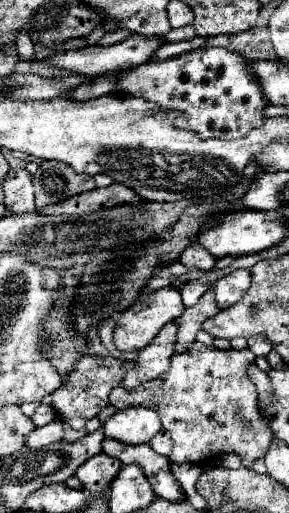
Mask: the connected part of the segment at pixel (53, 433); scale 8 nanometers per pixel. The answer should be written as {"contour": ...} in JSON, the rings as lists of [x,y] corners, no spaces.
{"contour":[[[56,418],[54,422],[42,426],[42,428],[34,428],[34,432],[30,432],[30,436],[26,436],[26,446],[28,448],[44,448],[48,444],[60,442],[62,440],[62,420]]]}

